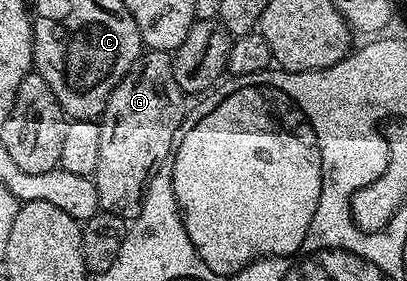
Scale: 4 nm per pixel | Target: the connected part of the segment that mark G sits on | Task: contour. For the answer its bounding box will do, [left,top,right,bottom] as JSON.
[95,49,187,220]

